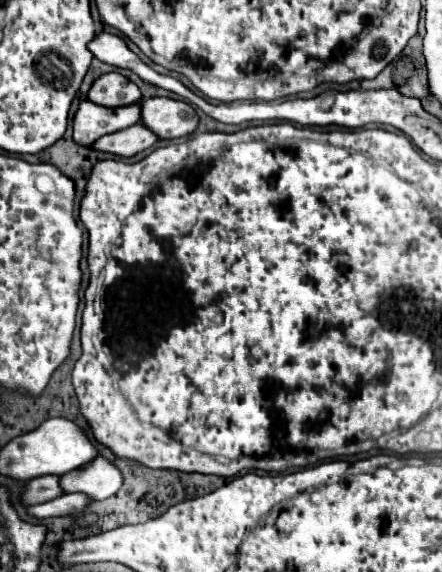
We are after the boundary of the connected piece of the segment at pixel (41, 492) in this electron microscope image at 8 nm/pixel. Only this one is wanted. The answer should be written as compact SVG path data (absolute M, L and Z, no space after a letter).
M46 475L46 477L38 477L38 479L32 479L24 485L24 493L20 495L20 503L22 505L36 505L36 503L46 503L60 493L60 489L56 489L58 485L58 477L56 475Z

